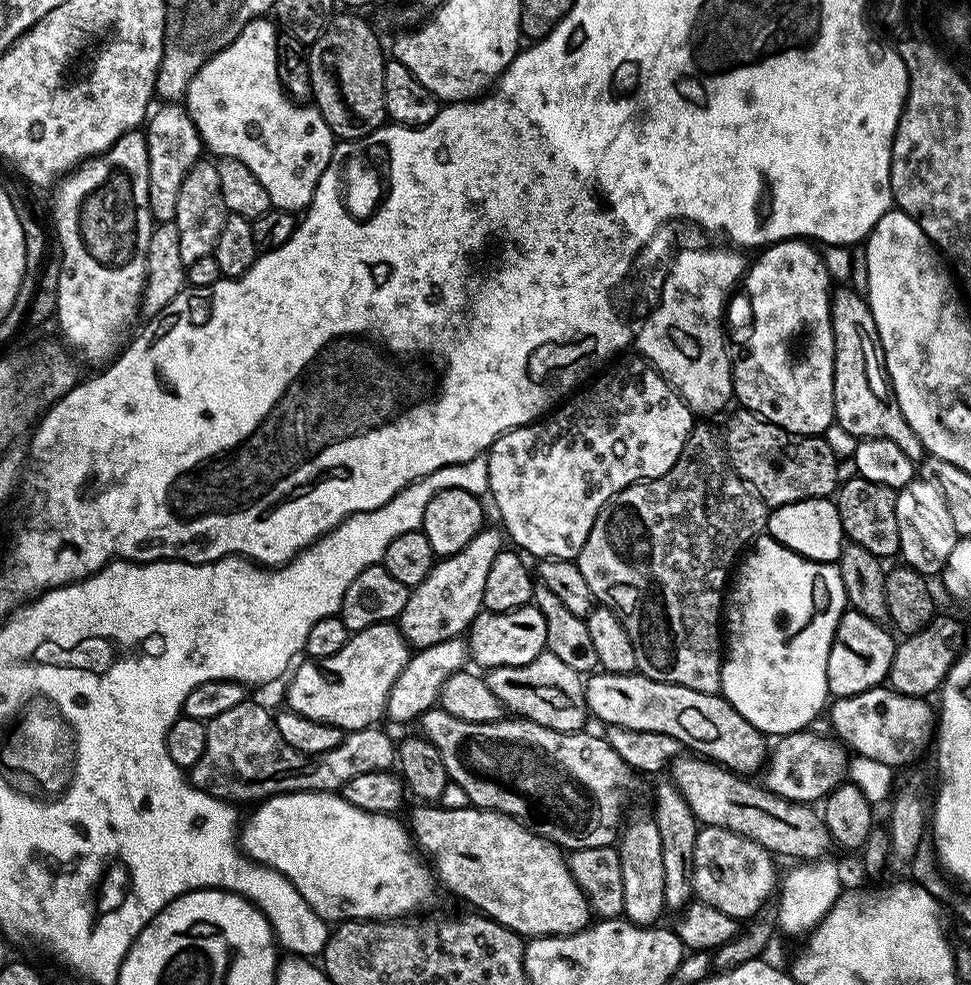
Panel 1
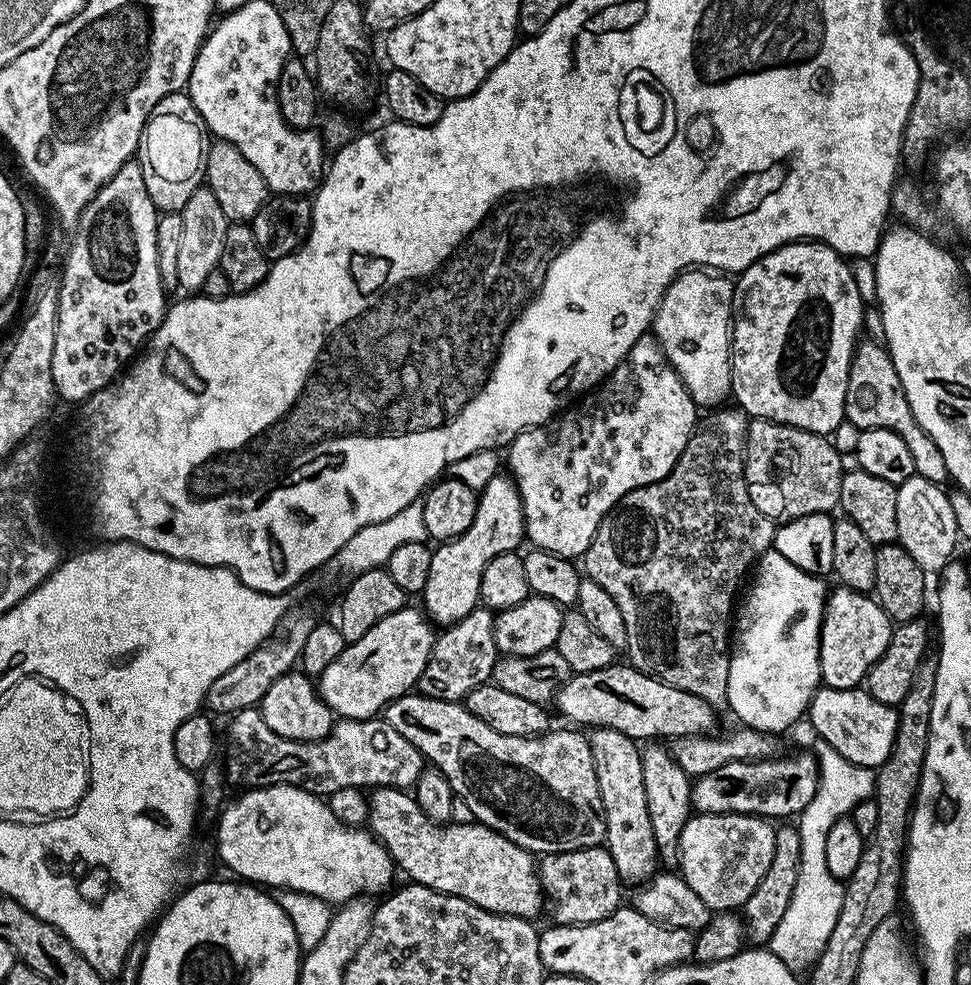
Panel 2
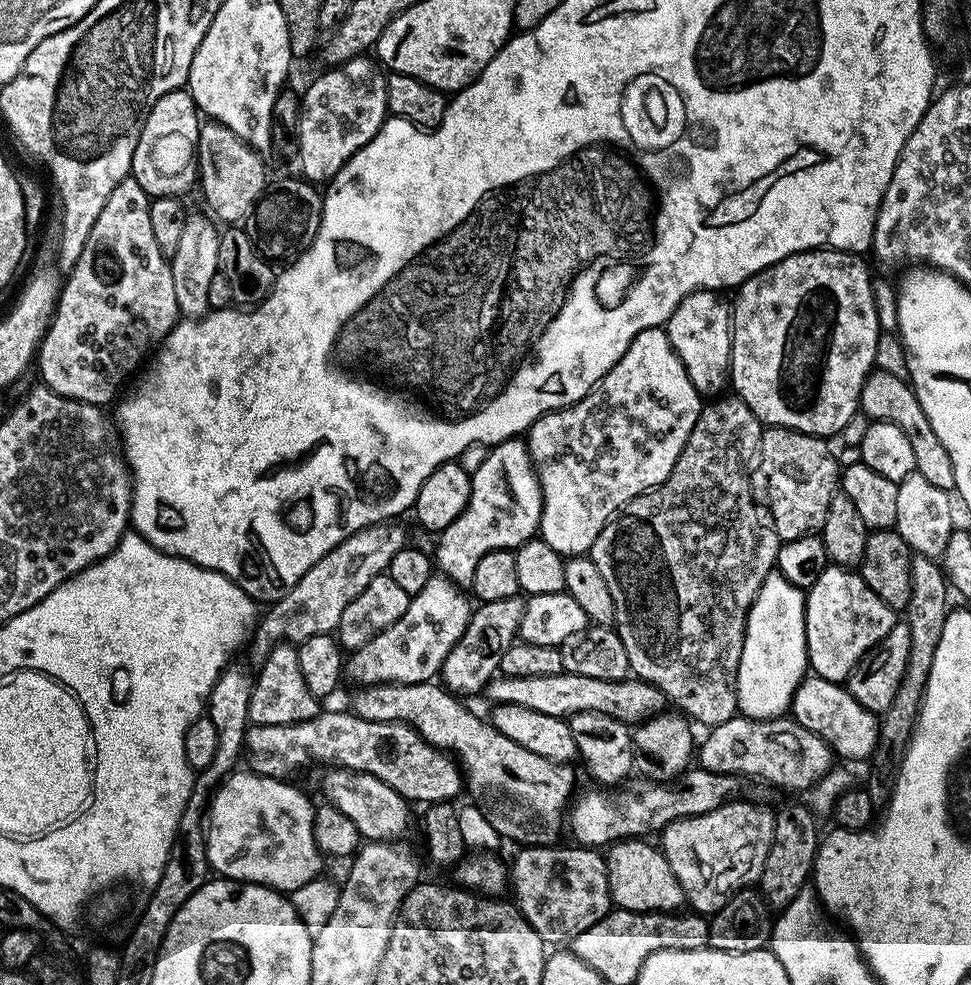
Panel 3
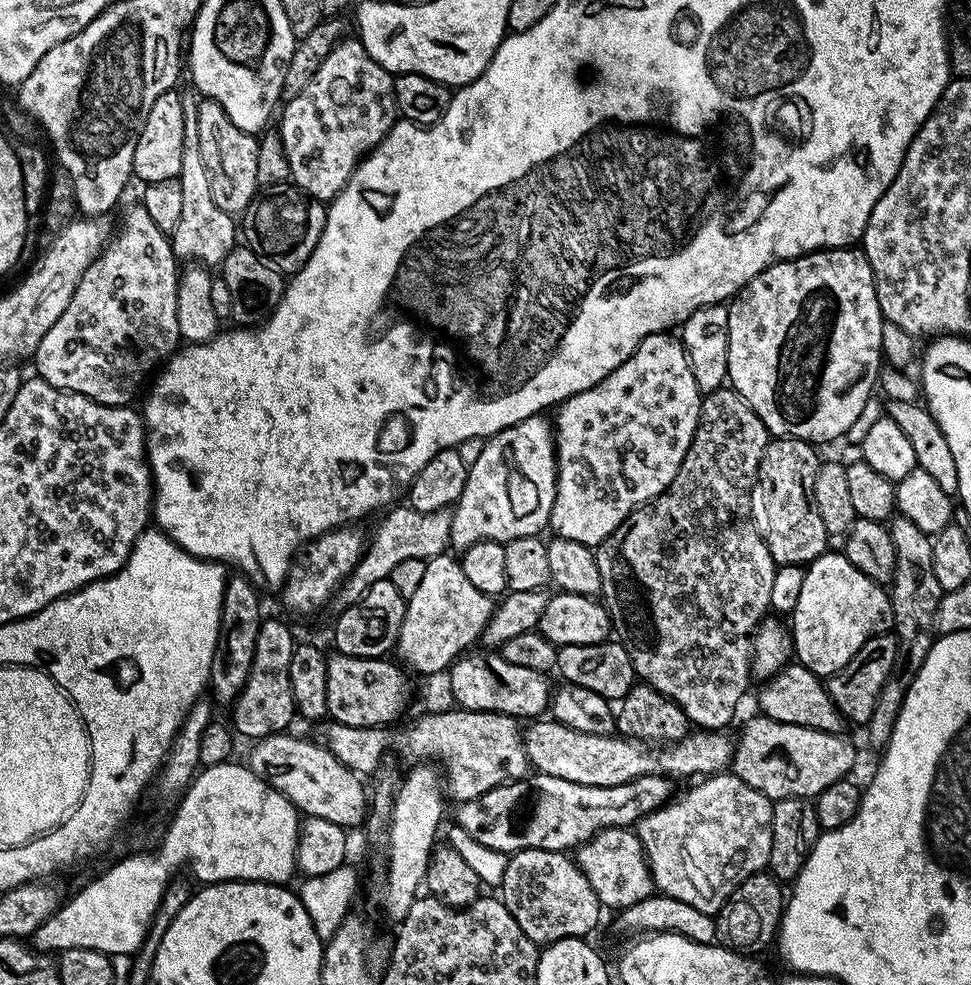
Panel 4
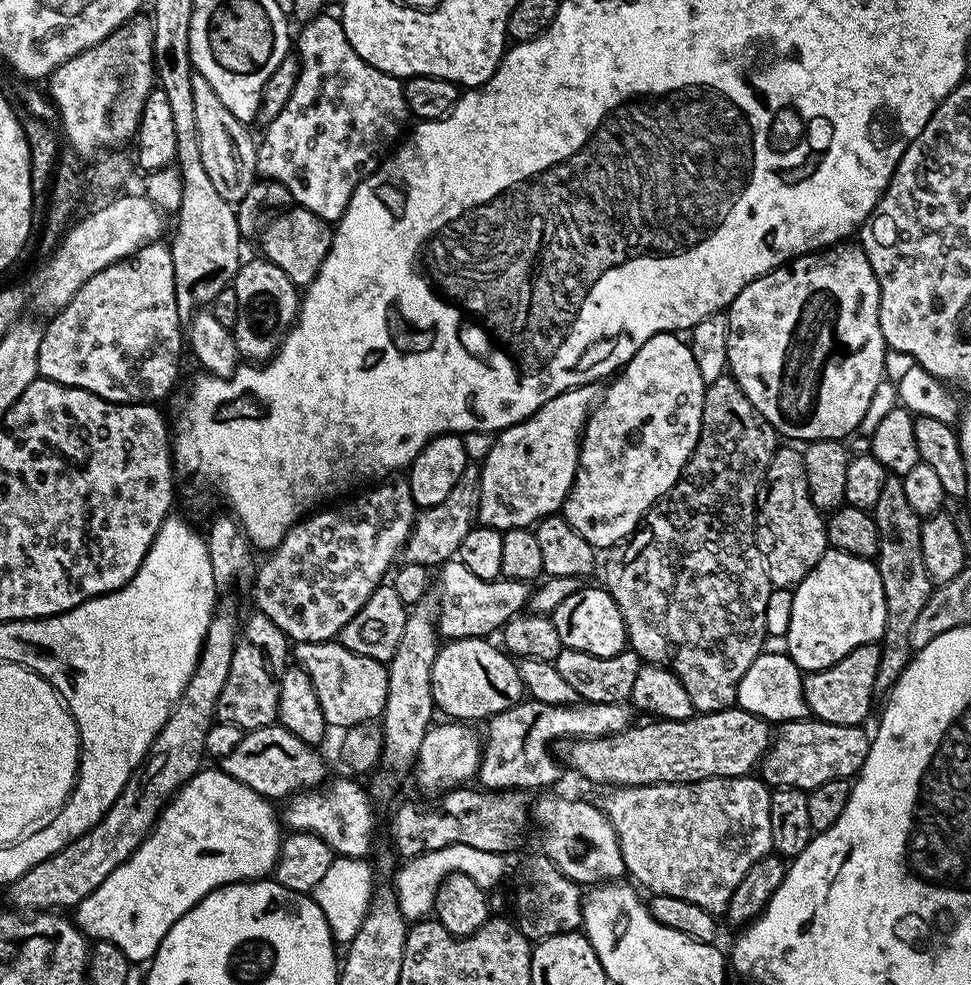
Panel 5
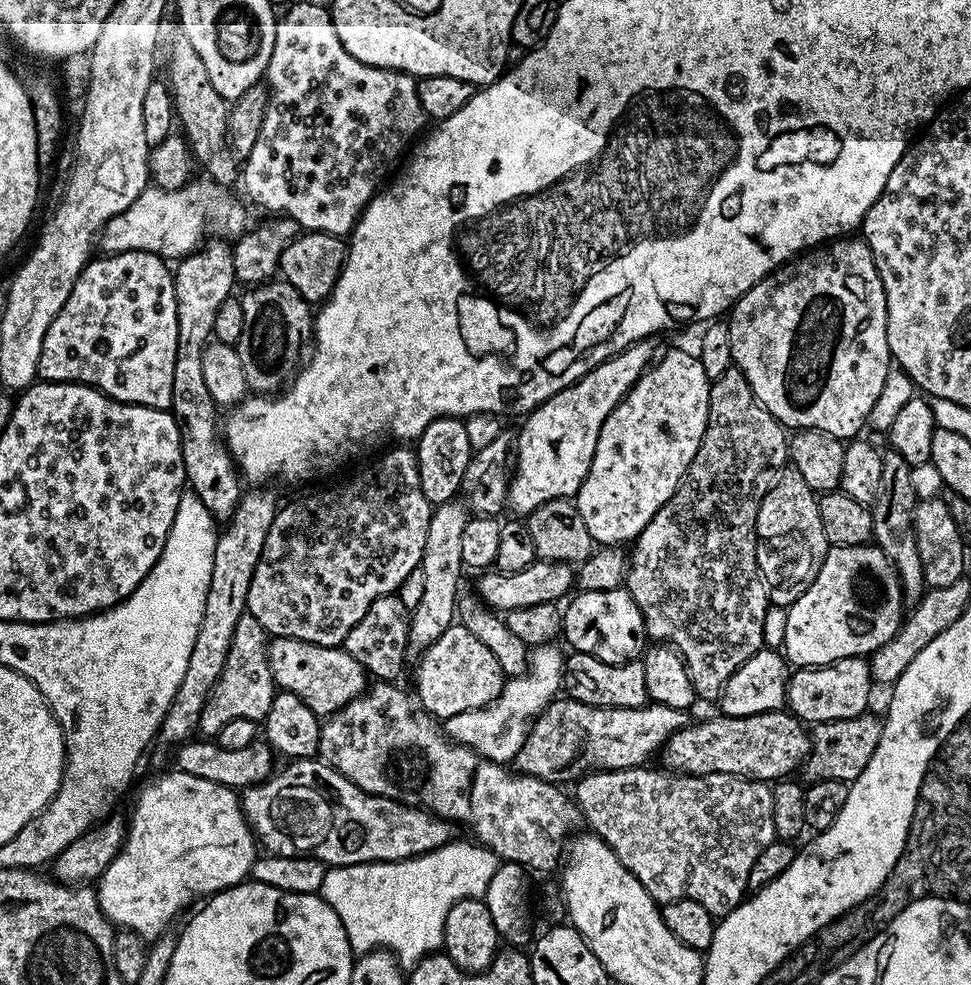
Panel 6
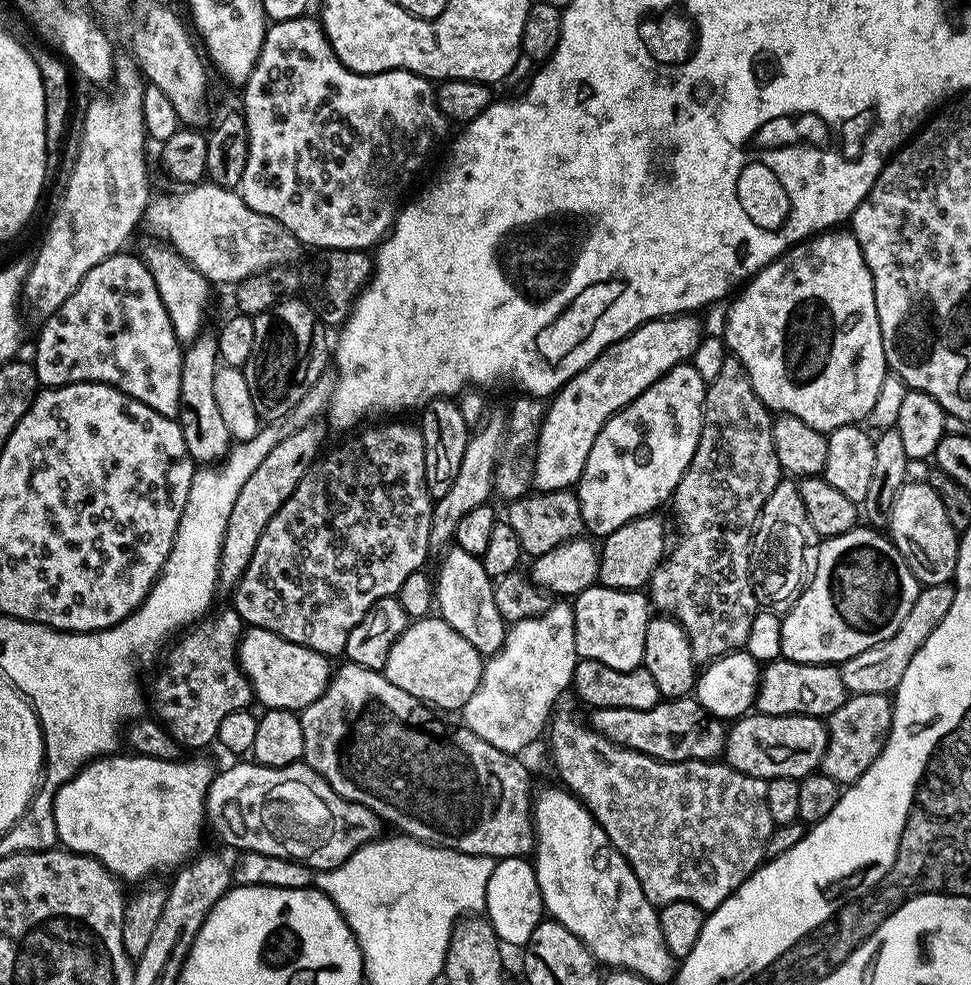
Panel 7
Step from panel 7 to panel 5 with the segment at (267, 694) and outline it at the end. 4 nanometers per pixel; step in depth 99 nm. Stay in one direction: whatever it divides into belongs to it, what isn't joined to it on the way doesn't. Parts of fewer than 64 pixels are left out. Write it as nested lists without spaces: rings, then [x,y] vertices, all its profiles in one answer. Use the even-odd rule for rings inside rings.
[[[338,642],[296,644],[294,660],[306,670],[306,674],[310,674],[310,682],[314,682],[318,702],[322,705],[322,714],[333,729],[347,730],[359,724],[379,721],[383,717],[388,670],[381,661],[354,654]]]

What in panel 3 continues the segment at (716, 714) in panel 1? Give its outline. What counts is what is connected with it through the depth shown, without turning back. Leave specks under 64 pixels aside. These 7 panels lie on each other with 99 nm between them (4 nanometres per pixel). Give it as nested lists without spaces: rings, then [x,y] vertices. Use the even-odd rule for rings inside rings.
[[[559,672],[549,676],[505,676],[497,674],[483,688],[483,695],[492,699],[493,705],[513,704],[538,710],[538,714],[550,714],[567,718],[582,710],[598,710],[600,714],[610,714],[623,724],[635,726],[641,720],[657,715],[666,708],[666,697],[652,684],[639,678],[629,678],[618,682],[606,682],[602,678],[582,678],[578,674]]]

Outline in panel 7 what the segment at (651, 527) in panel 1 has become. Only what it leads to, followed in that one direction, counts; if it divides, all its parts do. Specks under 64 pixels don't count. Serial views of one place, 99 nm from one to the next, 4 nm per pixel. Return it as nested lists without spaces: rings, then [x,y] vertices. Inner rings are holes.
[[[731,354],[725,355],[722,362],[722,370],[718,374],[718,378],[707,381],[704,390],[704,425],[700,431],[698,446],[694,450],[694,458],[690,462],[690,466],[682,474],[682,478],[678,482],[676,491],[673,492],[670,501],[670,508],[676,511],[676,524],[680,527],[680,537],[677,540],[675,537],[670,551],[661,560],[660,565],[656,567],[652,579],[646,585],[646,592],[650,597],[651,607],[657,613],[673,617],[686,630],[688,641],[692,647],[692,657],[696,659],[697,665],[700,666],[709,665],[713,660],[724,656],[728,652],[743,649],[747,645],[750,626],[754,622],[758,611],[756,590],[750,571],[750,545],[754,539],[754,529],[760,519],[760,512],[764,508],[766,498],[770,498],[770,494],[774,494],[774,486],[778,486],[778,482],[782,479],[782,469],[778,462],[778,454],[774,450],[773,419],[773,413],[758,398],[758,394],[754,390],[754,386],[750,382],[750,378],[746,374],[746,370],[742,366],[740,359]]]

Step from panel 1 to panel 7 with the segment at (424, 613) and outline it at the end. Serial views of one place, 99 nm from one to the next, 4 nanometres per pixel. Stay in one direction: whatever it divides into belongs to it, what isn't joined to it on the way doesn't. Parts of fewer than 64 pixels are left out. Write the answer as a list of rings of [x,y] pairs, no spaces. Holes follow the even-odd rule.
[[[681,314],[647,320],[626,338],[611,344],[594,362],[590,362],[577,376],[570,378],[561,386],[560,391],[551,397],[544,420],[540,424],[540,438],[536,441],[535,450],[536,463],[532,465],[534,470],[532,483],[535,491],[553,492],[579,485],[580,475],[586,466],[586,458],[590,458],[590,446],[594,446],[594,438],[598,438],[604,423],[615,412],[620,412],[627,404],[634,402],[634,398],[641,396],[659,376],[669,372],[674,365],[687,361],[696,351],[696,345],[702,339],[700,324],[696,318],[692,314]]]

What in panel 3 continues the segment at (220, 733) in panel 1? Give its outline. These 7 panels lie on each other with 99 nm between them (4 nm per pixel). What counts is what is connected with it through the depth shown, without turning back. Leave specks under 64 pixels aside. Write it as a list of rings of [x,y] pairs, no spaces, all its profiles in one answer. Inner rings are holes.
[[[322,710],[314,718],[310,718],[306,722],[298,722],[297,724],[287,724],[286,726],[270,726],[269,724],[252,724],[248,732],[244,735],[244,751],[247,767],[251,771],[257,772],[259,776],[274,776],[277,778],[288,778],[291,772],[296,772],[299,768],[304,768],[307,764],[324,764],[323,766],[331,766],[333,768],[349,768],[355,772],[365,772],[366,774],[374,774],[374,778],[382,778],[382,782],[386,782],[386,786],[394,786],[394,790],[398,790],[398,794],[402,794],[405,800],[415,802],[415,800],[424,800],[425,805],[437,802],[455,801],[455,796],[462,792],[462,772],[458,767],[457,761],[453,759],[449,753],[434,747],[430,742],[422,739],[415,730],[408,724],[395,724],[394,722],[370,722],[366,718],[356,715],[351,710],[345,712],[328,712]]]

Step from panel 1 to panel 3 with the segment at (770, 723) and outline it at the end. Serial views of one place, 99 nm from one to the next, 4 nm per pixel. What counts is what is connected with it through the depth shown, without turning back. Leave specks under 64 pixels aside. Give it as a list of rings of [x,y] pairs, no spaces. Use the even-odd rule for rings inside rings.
[[[778,570],[772,571],[762,582],[748,611],[742,658],[738,662],[736,707],[739,715],[749,716],[752,720],[775,720],[783,717],[791,709],[794,694],[809,671],[804,617],[805,599],[805,593],[798,586],[791,584]]]

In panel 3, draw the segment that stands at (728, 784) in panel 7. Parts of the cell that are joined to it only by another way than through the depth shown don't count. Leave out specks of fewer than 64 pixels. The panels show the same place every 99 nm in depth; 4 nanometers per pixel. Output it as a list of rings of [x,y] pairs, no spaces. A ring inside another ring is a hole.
[[[733,798],[701,816],[667,824],[662,851],[684,891],[684,899],[697,913],[714,914],[731,896],[759,881],[771,848],[775,822],[773,809]]]

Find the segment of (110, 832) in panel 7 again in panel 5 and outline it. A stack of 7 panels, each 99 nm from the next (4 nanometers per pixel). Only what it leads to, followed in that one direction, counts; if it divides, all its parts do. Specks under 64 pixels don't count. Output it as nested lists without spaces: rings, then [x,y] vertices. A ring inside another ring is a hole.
[[[205,767],[168,801],[156,819],[152,832],[134,850],[134,854],[94,894],[90,894],[74,910],[74,923],[85,936],[105,944],[118,946],[122,954],[133,962],[151,961],[162,938],[206,894],[227,884],[239,884],[267,877],[276,867],[282,839],[281,821],[273,801],[260,796],[250,786],[242,786],[238,778],[220,771],[219,767]]]

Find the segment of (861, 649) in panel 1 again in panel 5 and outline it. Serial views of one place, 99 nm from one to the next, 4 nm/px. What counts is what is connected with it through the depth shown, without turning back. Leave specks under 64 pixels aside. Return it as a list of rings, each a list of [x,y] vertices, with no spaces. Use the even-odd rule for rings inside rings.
[[[829,550],[792,592],[786,654],[800,667],[801,673],[817,672],[834,666],[858,646],[883,641],[885,630],[886,593],[882,591],[882,574],[878,574],[875,563],[863,556]]]

